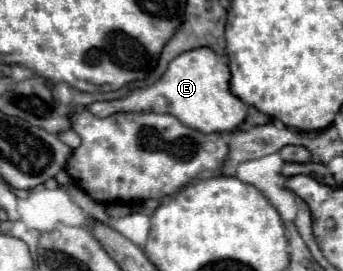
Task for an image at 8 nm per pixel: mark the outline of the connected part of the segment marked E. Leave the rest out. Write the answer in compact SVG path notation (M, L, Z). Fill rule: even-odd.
M196 48L190 52L184 52L176 56L166 74L152 86L140 88L130 92L122 100L112 102L92 102L86 106L88 112L94 116L112 116L114 112L168 112L180 118L186 126L192 126L194 130L200 130L204 134L226 134L240 128L240 124L246 120L248 106L230 92L230 70L228 66L218 66L218 56L210 48Z

